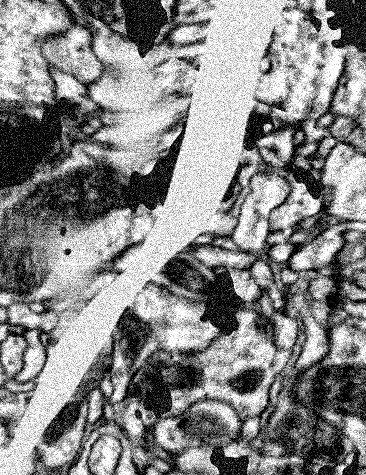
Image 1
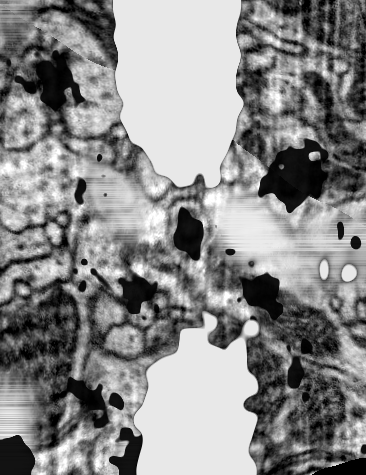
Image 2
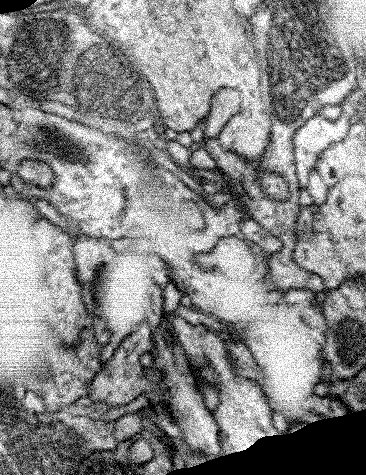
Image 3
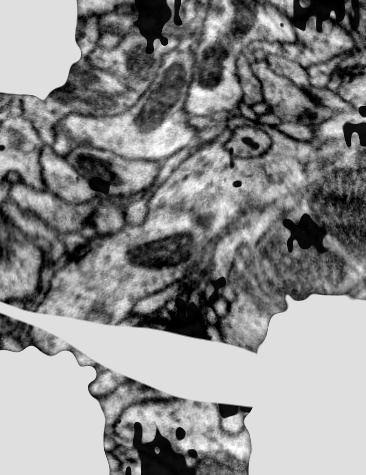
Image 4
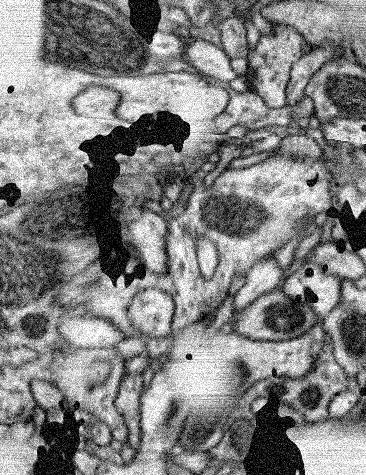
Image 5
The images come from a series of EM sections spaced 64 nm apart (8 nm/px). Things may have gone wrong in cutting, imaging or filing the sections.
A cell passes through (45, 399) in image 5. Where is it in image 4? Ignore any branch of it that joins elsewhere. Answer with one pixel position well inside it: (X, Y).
(327, 98)

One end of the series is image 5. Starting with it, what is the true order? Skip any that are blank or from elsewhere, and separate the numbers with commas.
5, 4, 3, 2, 1

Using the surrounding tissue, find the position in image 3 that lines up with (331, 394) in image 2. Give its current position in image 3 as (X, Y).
(20, 72)

